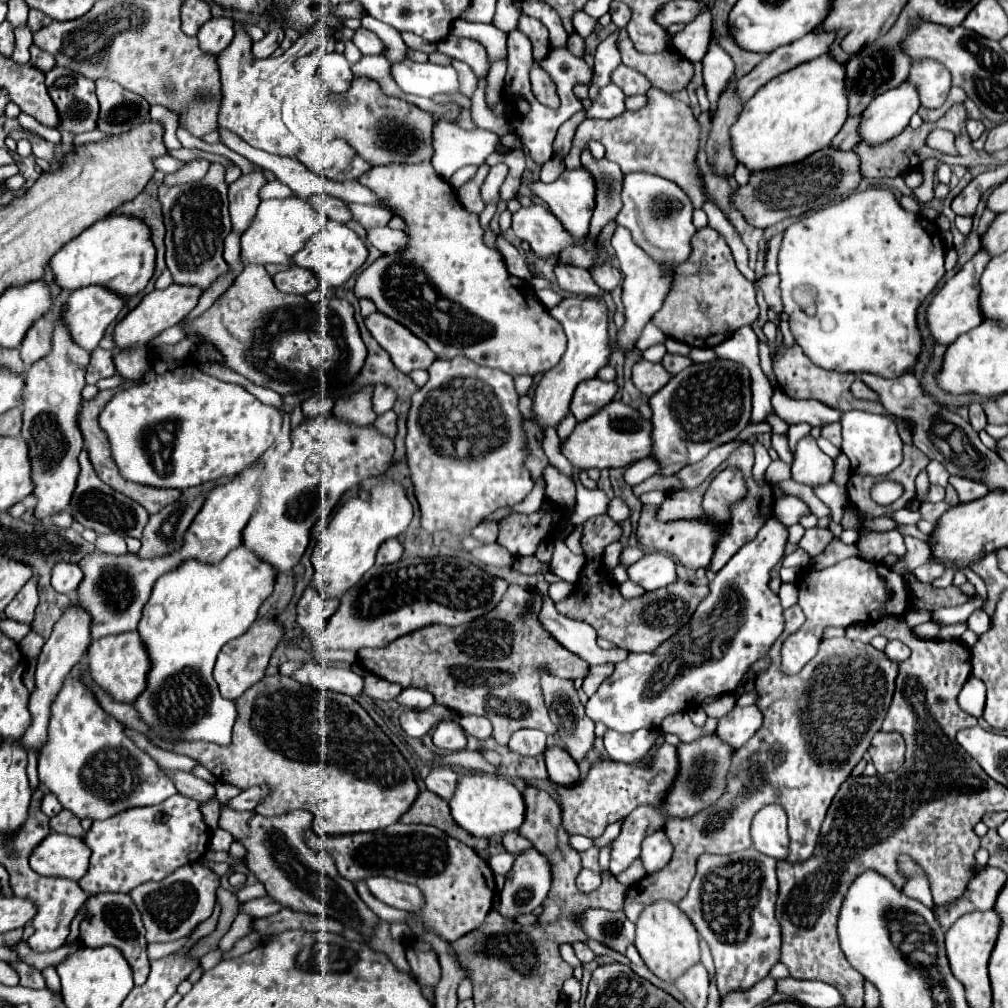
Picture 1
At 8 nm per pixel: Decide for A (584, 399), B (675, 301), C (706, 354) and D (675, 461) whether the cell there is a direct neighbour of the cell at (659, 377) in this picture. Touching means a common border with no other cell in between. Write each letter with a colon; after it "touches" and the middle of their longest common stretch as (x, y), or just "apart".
A: apart
B: apart
C: apart
D: touches (661, 387)

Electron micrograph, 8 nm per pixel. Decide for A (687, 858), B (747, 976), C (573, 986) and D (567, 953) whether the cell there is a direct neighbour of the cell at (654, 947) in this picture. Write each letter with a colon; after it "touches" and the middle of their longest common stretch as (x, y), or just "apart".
A: touches (653, 903)
B: touches (689, 920)
C: apart
D: apart

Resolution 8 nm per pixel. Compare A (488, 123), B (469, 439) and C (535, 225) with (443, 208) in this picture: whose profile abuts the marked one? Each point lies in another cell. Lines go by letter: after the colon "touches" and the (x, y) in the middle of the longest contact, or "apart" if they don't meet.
A: apart
B: touches (477, 363)
C: apart

